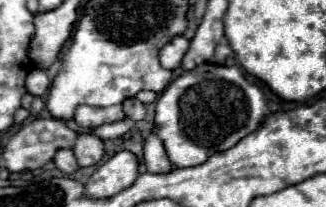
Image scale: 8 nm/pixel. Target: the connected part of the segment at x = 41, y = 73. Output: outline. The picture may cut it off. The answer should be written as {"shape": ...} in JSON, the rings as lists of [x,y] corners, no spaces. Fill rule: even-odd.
{"shape":[[[33,68],[27,76],[27,84],[25,84],[27,92],[33,96],[45,96],[47,90],[51,88],[51,80],[47,78],[47,72],[41,68]]]}

